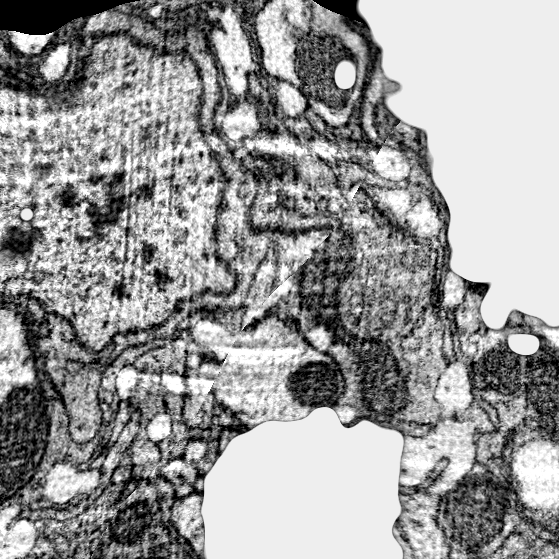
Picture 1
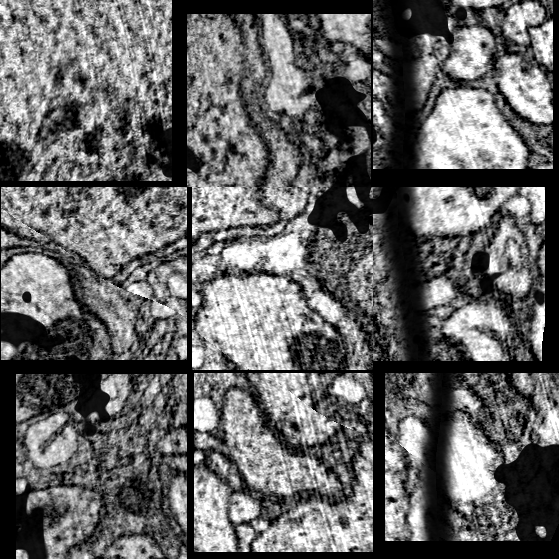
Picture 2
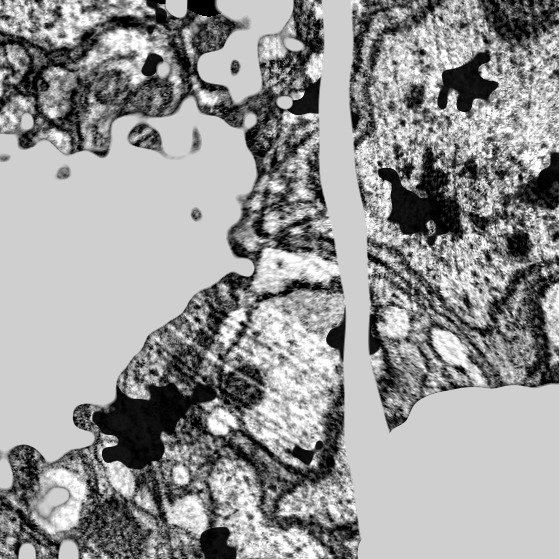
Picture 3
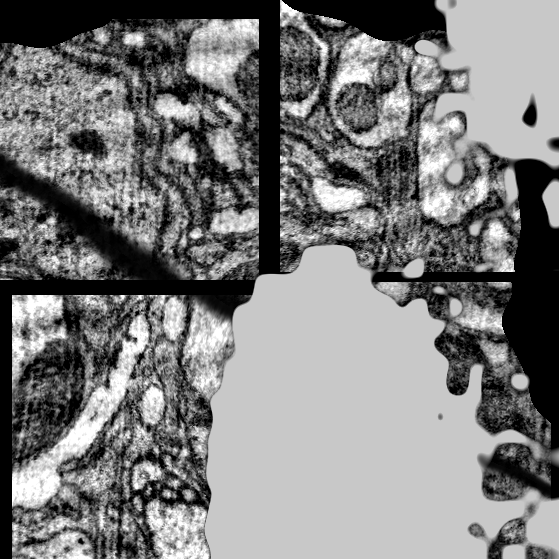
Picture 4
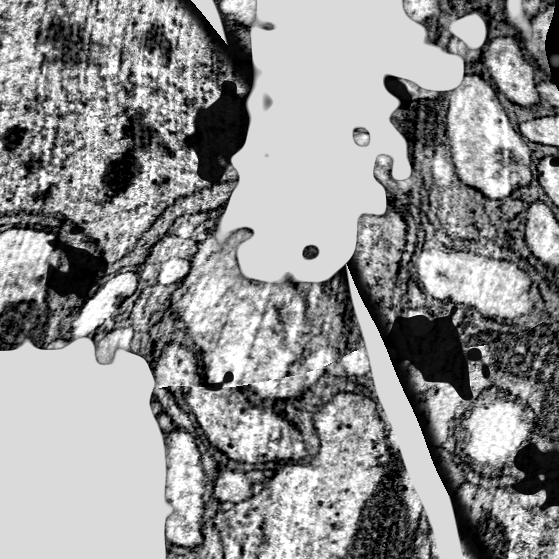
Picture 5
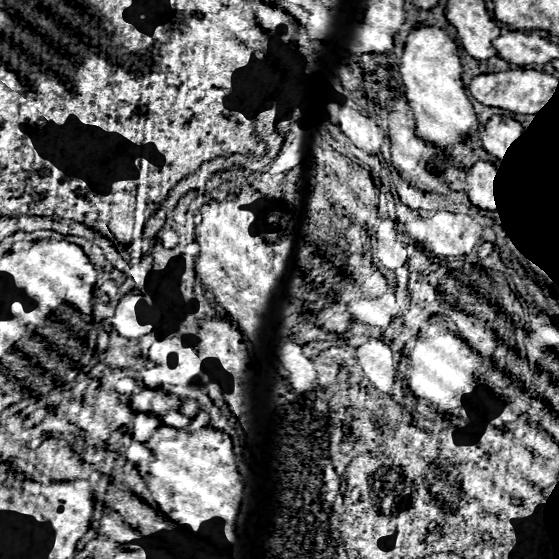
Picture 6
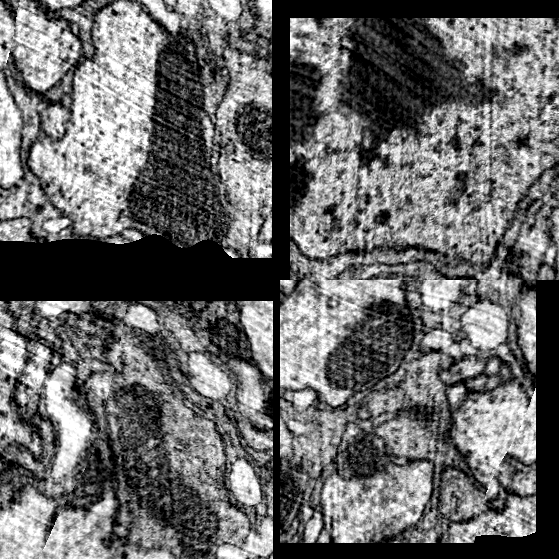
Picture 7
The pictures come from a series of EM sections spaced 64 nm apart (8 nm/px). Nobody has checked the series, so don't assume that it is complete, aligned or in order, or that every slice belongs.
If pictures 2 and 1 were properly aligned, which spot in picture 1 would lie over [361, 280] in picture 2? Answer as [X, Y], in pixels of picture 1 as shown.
[346, 297]

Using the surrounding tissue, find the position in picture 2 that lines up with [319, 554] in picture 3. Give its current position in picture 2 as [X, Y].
[290, 519]

